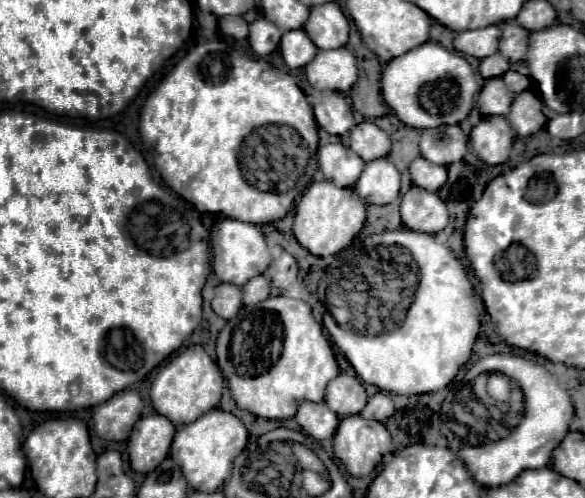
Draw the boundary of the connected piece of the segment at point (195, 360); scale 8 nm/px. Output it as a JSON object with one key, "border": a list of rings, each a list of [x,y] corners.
{"border":[[[190,345],[182,353],[170,357],[166,363],[160,365],[150,387],[150,399],[160,415],[168,417],[170,421],[174,421],[176,427],[180,427],[184,423],[196,421],[202,413],[208,413],[210,409],[218,407],[222,389],[224,377],[218,365],[200,345]]]}

